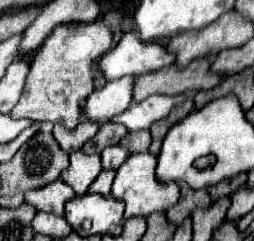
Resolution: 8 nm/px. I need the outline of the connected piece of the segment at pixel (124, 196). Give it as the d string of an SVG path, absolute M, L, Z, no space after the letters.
M144 152L144 154L130 154L128 160L116 170L116 178L112 184L112 198L118 198L120 202L126 204L124 220L130 220L136 216L148 218L154 212L166 212L168 208L172 208L178 202L180 186L178 184L162 186L156 180L154 168L156 168L156 156L152 152Z

